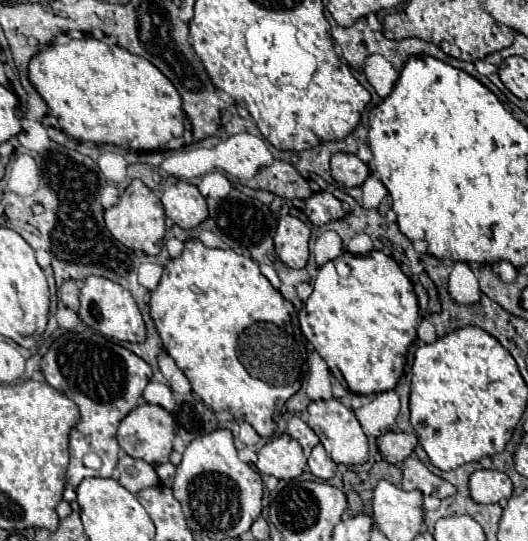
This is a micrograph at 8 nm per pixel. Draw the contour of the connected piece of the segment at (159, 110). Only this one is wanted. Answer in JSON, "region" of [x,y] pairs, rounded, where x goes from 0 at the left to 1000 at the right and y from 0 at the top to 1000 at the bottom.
{"region":[[[178,70],[136,74],[121,85],[76,92],[53,118],[53,140],[68,170],[91,192],[95,211],[114,226],[117,240],[144,255],[182,266],[216,266],[250,277],[303,277],[322,255],[348,244],[345,181],[330,155],[277,107],[246,100],[242,92],[201,81]]]}

